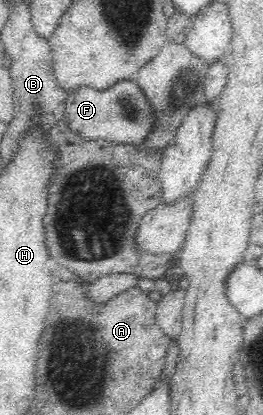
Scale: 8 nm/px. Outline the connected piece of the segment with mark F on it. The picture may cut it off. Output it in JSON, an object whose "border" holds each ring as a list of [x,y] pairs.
{"border":[[[122,80],[107,90],[81,87],[67,94],[65,120],[69,128],[76,130],[84,139],[102,139],[114,143],[140,143],[154,125],[152,108],[142,90],[134,81]]]}

